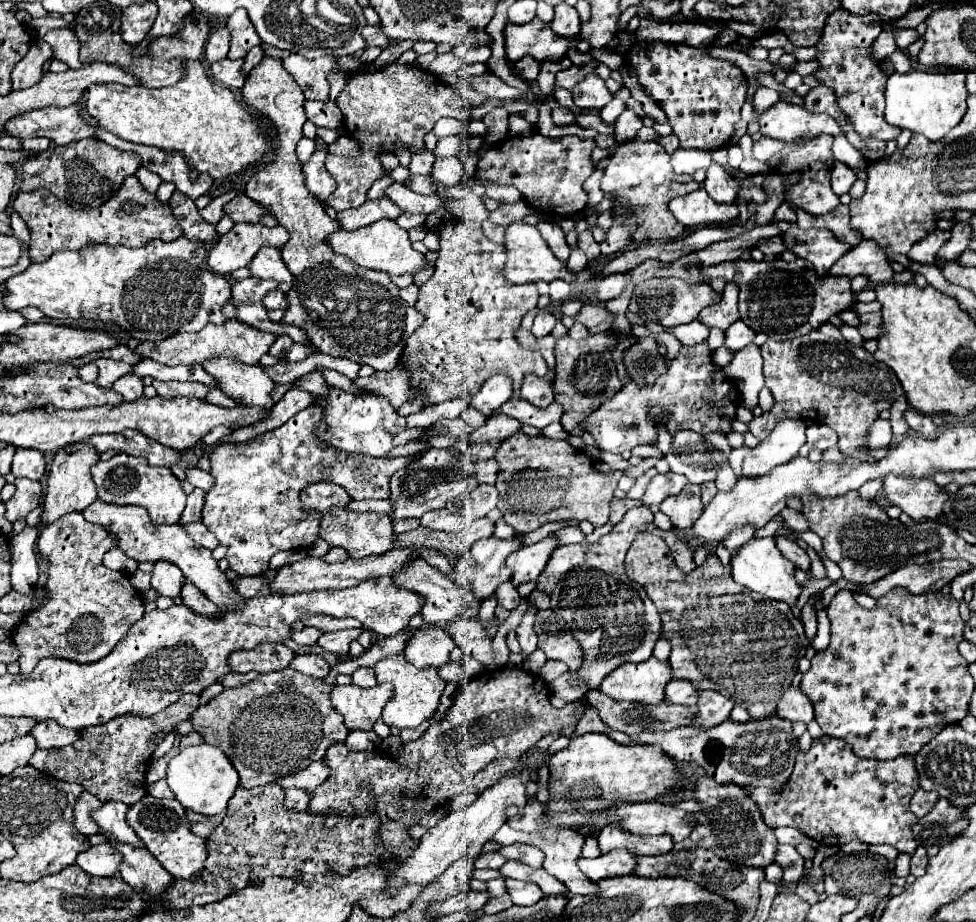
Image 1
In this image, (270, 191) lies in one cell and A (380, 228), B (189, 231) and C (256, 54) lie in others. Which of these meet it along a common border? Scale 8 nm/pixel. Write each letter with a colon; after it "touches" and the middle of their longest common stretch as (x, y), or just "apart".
A: touches (351, 260)
B: apart
C: touches (256, 65)

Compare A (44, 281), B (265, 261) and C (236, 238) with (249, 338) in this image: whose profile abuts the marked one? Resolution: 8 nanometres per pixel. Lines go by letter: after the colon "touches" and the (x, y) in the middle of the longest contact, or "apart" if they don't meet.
A: touches (184, 331)
B: apart
C: apart

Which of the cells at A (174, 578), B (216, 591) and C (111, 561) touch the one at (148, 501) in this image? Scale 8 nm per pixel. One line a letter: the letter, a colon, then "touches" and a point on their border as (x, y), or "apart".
A: apart
B: touches (138, 506)
C: apart

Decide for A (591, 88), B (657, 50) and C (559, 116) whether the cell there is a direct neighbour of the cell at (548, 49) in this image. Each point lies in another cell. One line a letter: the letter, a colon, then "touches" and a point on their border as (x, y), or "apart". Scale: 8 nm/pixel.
A: apart
B: apart
C: apart

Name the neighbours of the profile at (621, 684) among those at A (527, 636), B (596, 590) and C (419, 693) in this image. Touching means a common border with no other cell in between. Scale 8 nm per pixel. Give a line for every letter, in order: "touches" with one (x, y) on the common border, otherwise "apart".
A: apart
B: touches (621, 665)
C: apart

